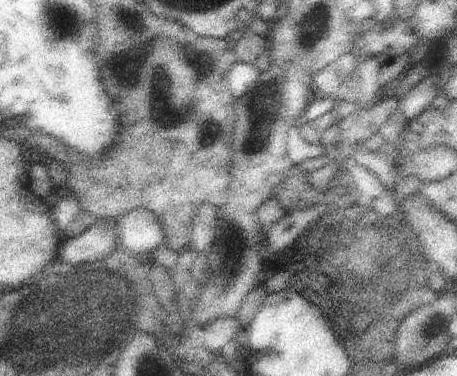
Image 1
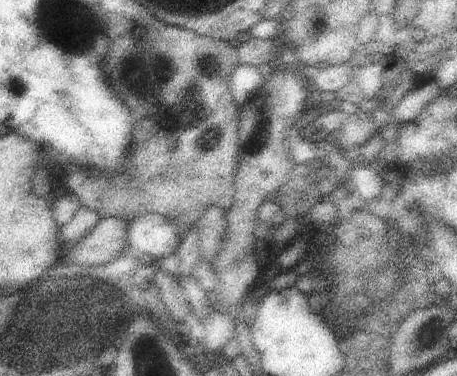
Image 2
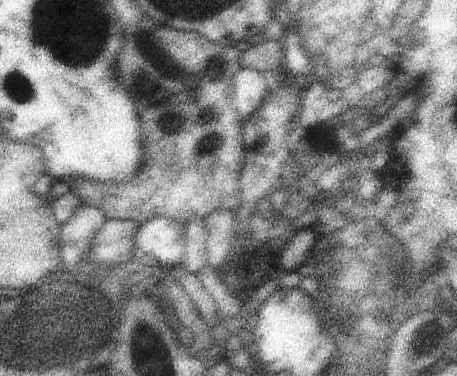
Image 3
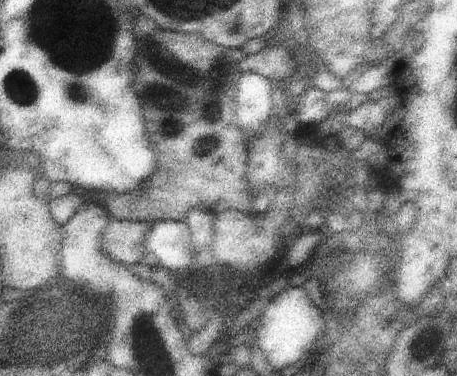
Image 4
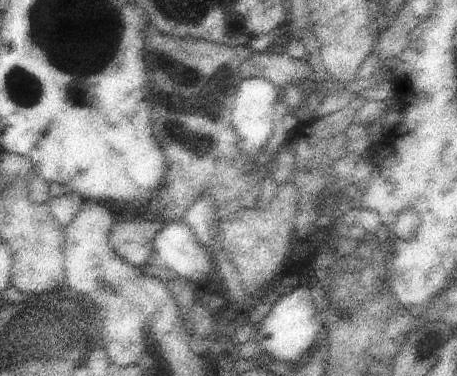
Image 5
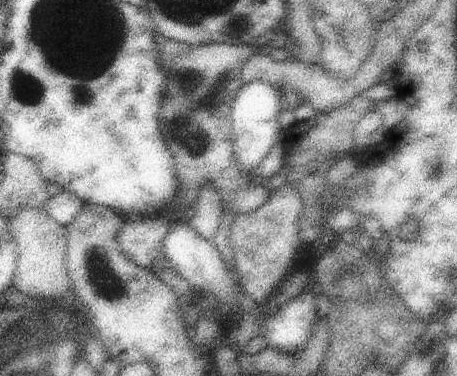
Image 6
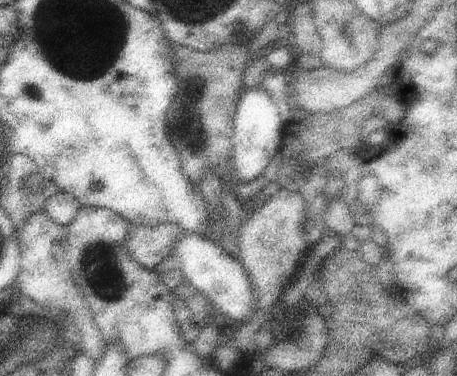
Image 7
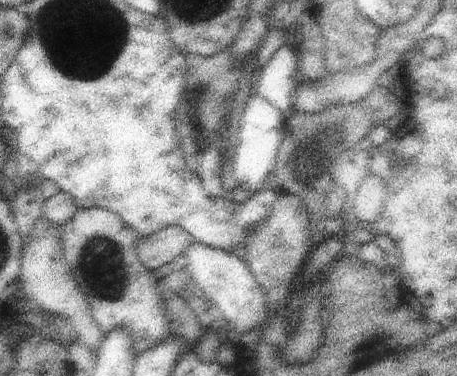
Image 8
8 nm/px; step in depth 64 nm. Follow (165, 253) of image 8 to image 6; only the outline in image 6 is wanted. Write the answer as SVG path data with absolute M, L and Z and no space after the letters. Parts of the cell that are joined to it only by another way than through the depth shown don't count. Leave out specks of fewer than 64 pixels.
M143 216L139 220L125 222L121 230L117 232L117 244L121 252L129 260L133 260L141 268L155 268L157 262L161 260L161 244L165 234L177 224L177 220L165 220L165 218L147 218Z

